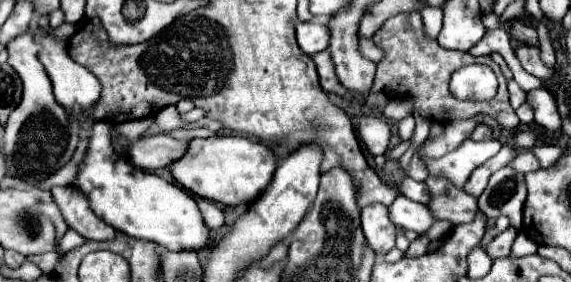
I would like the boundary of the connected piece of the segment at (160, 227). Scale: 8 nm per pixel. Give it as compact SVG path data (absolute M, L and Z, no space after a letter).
M97 122L91 128L89 150L73 182L87 194L95 214L99 214L99 218L103 218L115 230L121 230L133 238L151 240L171 252L205 250L209 228L205 226L193 196L181 186L175 186L157 174L137 170L135 166L131 166L129 160L117 156L111 146L109 130L109 122Z

